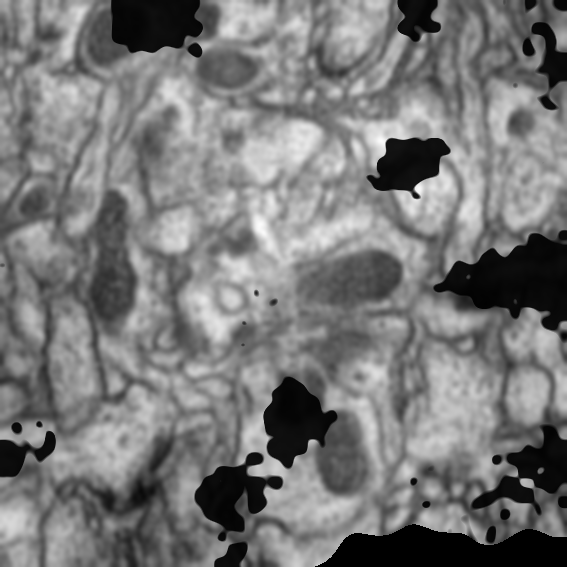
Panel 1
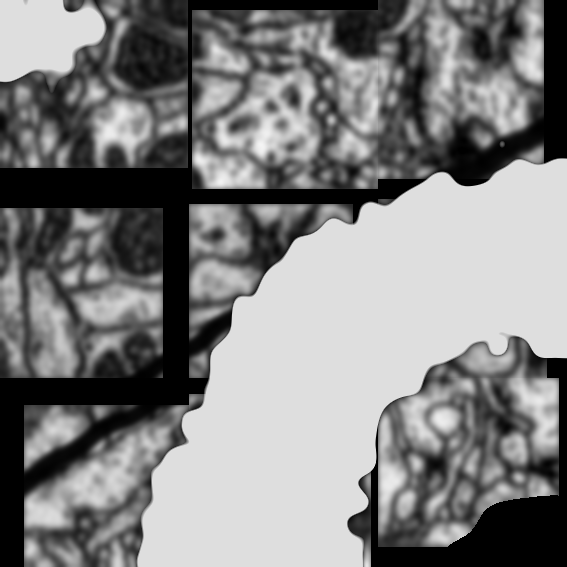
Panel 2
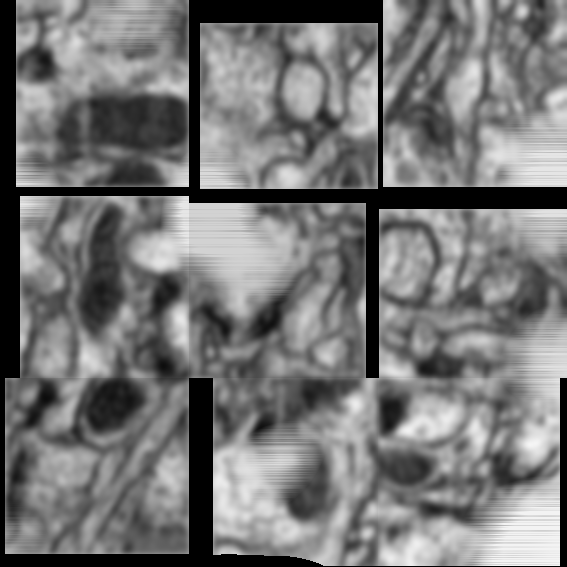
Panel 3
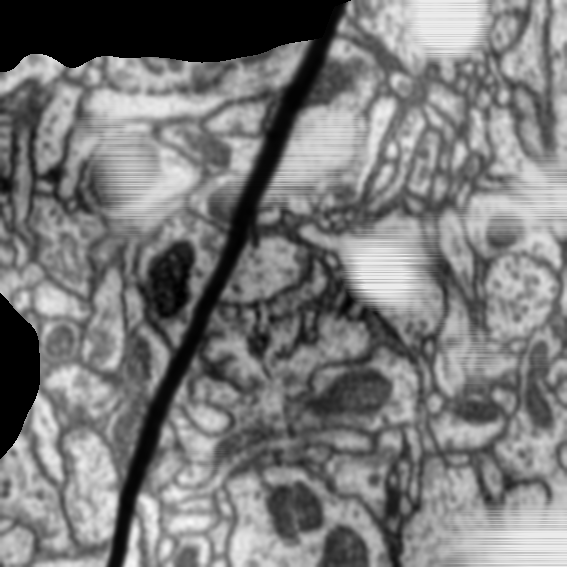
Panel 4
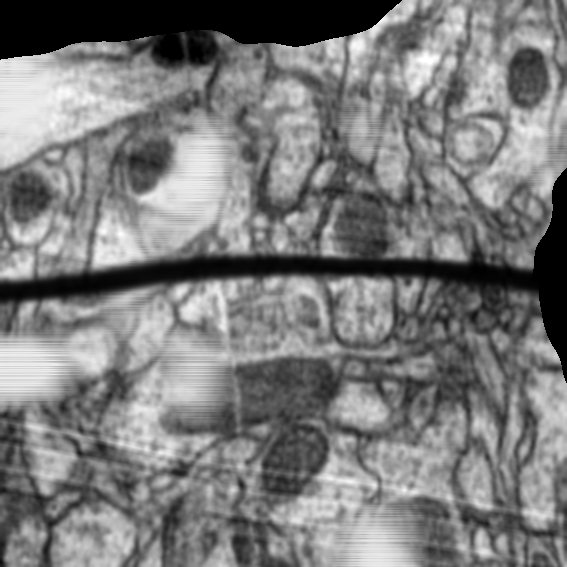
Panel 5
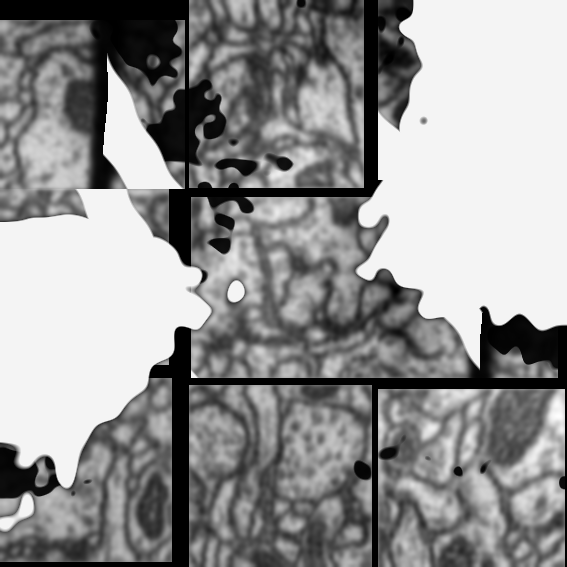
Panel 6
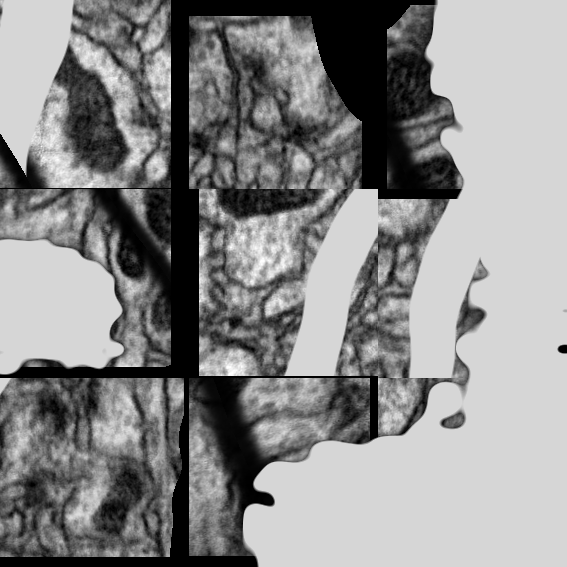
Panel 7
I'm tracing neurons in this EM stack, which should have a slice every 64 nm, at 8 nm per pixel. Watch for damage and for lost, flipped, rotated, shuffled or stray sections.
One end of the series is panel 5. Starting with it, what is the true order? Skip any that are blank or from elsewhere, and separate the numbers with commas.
5, 3, 1, 4, 6, 7, 2

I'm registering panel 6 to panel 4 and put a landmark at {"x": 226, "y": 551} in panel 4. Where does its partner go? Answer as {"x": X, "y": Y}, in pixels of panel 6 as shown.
{"x": 16, "y": 145}

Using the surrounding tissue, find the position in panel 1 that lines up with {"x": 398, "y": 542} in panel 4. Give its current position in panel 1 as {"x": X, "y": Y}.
{"x": 398, "y": 425}

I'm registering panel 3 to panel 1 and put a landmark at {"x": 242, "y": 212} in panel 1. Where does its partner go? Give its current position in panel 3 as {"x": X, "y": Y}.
{"x": 43, "y": 41}

